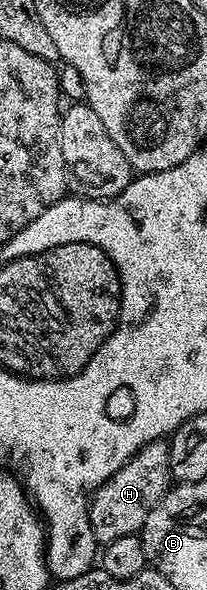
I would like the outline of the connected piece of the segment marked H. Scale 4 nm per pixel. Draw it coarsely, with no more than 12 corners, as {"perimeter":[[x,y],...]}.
{"perimeter":[[153,440],[88,500],[99,545],[139,535],[171,487]]}

